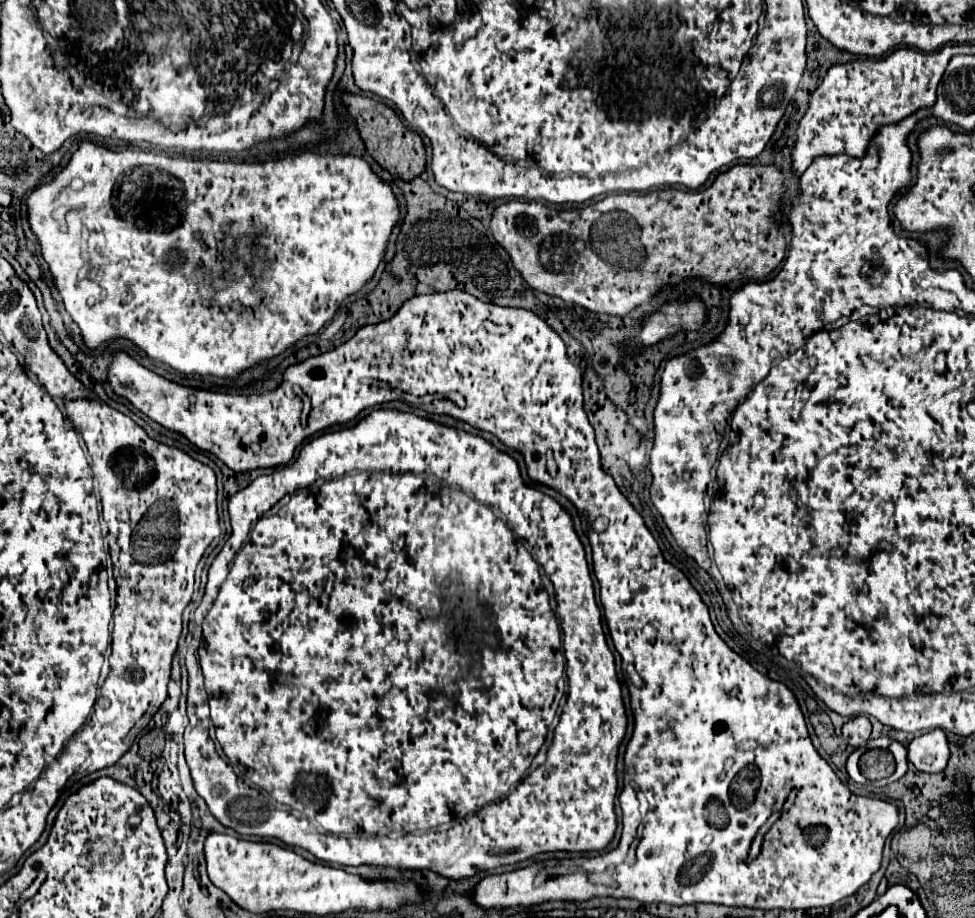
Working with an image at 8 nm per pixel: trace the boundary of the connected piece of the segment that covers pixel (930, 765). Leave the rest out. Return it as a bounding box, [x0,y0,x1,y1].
[908,729,950,773]

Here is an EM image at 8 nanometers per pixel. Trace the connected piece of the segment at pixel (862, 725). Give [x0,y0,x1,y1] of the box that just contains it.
[842,715,872,747]

